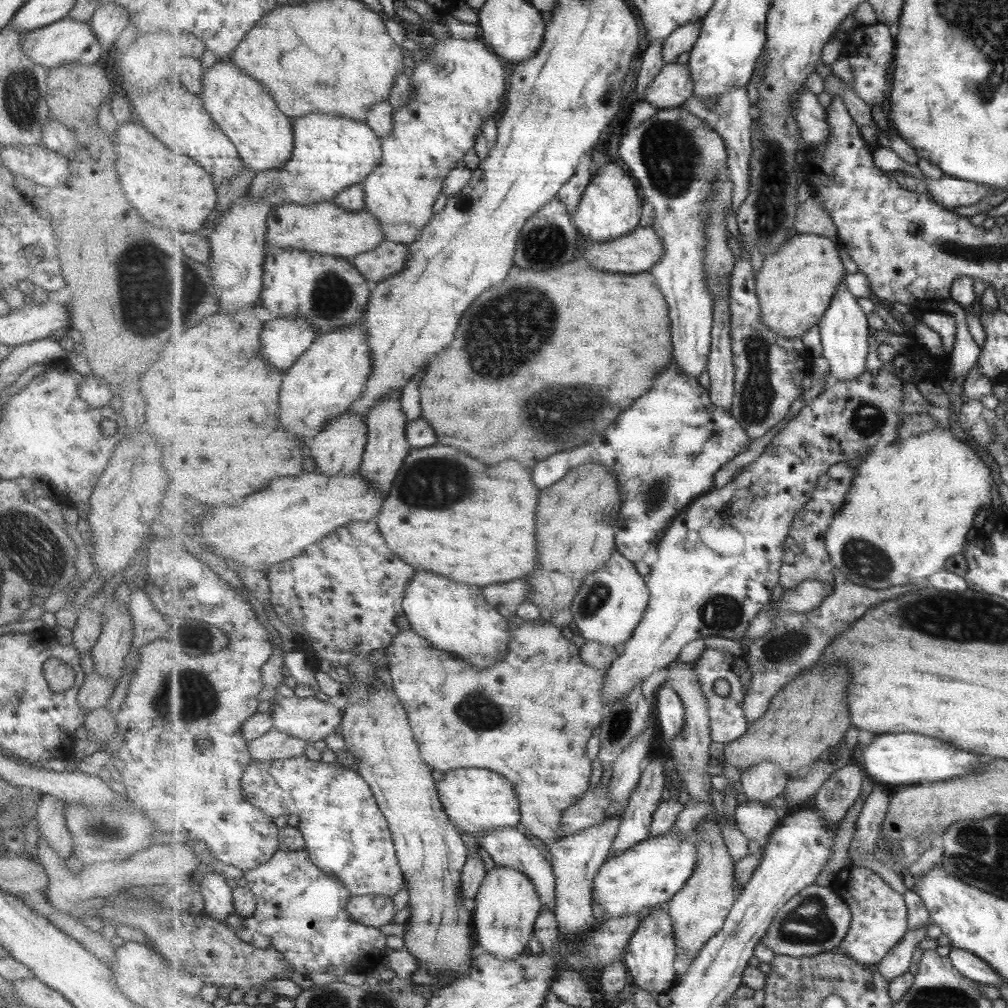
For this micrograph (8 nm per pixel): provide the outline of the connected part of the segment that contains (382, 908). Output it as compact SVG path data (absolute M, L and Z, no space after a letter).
M368 895L352 897L347 903L351 918L368 927L379 927L392 922L395 904L391 897Z

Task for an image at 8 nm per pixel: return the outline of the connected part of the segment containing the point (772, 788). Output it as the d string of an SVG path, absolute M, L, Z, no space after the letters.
M760 762L742 773L741 792L747 800L769 802L783 794L790 777L774 762Z

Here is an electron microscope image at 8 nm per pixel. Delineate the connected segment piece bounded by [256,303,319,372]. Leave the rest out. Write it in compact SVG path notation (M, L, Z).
M261 303L256 310L263 323L263 359L289 371L314 345L317 329L306 318L274 318Z

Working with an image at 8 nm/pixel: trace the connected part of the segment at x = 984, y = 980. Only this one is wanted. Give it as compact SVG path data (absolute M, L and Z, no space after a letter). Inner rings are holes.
M953 947L948 958L951 959L951 963L953 963L959 971L976 983L995 986L998 982L1004 981L991 967L985 965L985 962L976 958L975 954L969 952L969 950Z

